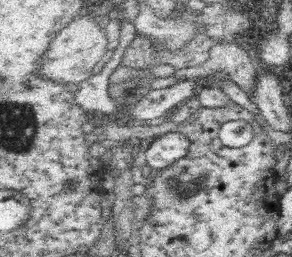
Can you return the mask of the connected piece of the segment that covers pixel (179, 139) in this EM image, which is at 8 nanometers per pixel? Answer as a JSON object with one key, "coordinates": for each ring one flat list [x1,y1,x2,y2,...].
{"coordinates":[[181,133,155,137,146,150,147,170,159,171,173,166,189,152,191,142]]}

